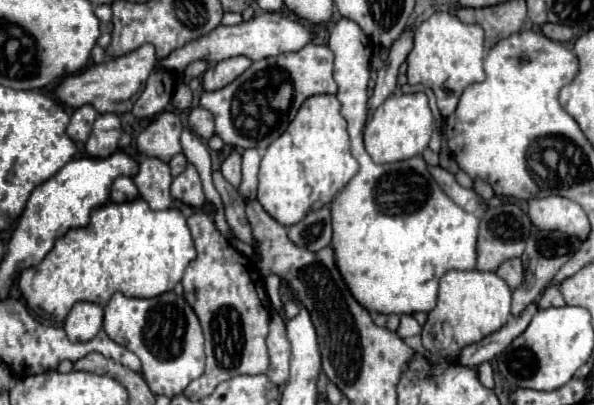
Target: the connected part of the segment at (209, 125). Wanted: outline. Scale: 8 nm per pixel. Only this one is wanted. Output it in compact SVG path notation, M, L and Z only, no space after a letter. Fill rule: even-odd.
M194 108L188 120L190 120L190 130L196 132L200 138L208 140L214 134L214 116L208 110Z

